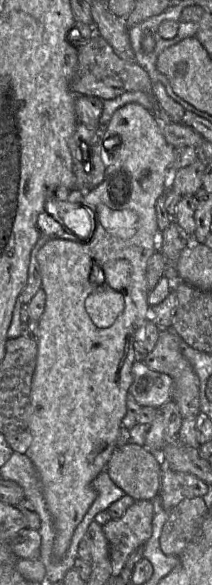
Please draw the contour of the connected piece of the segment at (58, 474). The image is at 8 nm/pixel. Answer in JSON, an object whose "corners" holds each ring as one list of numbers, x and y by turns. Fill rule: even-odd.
{"corners":[[128,103,114,112,107,124,107,130,103,137,102,146,104,150,104,141,107,141,113,137,120,138,119,144,115,145,109,151,107,157,104,157,104,179,95,188,86,190,81,202,81,206,93,211,89,214,91,223,85,223,84,226,80,226,78,228,73,227,74,230,82,232,81,230,84,228,87,229,88,225,90,225,91,236,87,240,81,241,73,233,71,228,65,228,63,225,64,231,68,234,71,234,74,238,50,239,37,253,37,261,39,263,42,278,41,288,45,292,46,301,43,314,38,320,39,337,37,342,36,366,31,383,30,405,28,409,26,426,26,430,28,430,31,435,31,443,26,454,34,464,39,474,47,508,53,518,55,538,52,556,54,561,60,561,68,551,76,527,82,521,83,517,97,497,97,493,92,486,92,482,97,477,97,475,106,468,106,465,113,451,117,447,117,438,122,427,122,420,126,414,126,396,133,381,132,366,135,362,133,338,135,333,144,325,146,319,148,319,151,308,151,306,149,306,147,303,149,291,147,289,146,282,146,268,149,258,156,250,159,249,158,239,160,232,158,230,156,221,156,202,157,199,168,189,169,167,171,166,171,163,174,159,175,147,168,144,165,140,161,132,160,122,158,121,157,117,152,111,147,110,145,107,138,103],[94,265,98,266,99,270,103,270,104,282,102,284,97,284,90,280,91,271]]}

